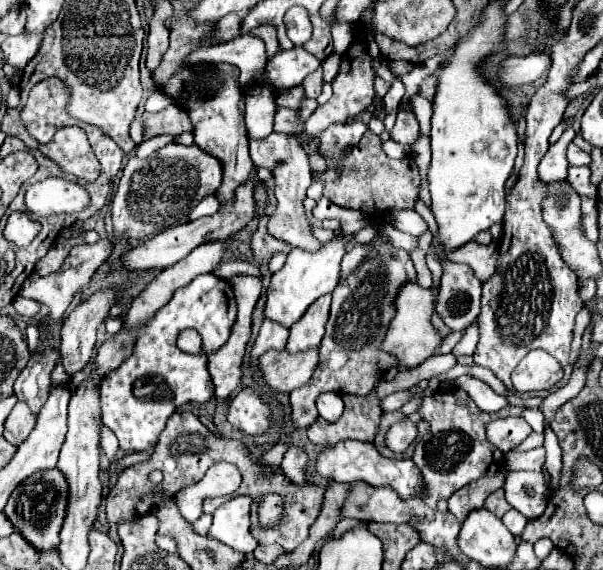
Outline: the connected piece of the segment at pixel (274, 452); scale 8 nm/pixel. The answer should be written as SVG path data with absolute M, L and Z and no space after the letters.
M275 444L271 450L267 450L265 454L263 454L263 462L267 462L267 464L271 464L271 466L275 466L275 464L279 464L281 462L281 458L283 458L283 454L285 454L285 450L287 450L287 444Z

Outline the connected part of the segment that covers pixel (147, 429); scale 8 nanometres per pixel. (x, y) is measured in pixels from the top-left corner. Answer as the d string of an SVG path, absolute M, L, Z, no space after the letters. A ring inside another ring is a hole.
M201 274L189 286L179 288L173 294L171 302L167 306L163 306L155 314L153 320L147 322L147 326L141 330L141 334L137 338L133 356L127 362L123 362L115 372L111 372L103 380L103 386L101 386L103 424L113 430L113 434L119 440L119 448L121 450L125 450L125 452L153 450L157 440L159 440L159 434L165 428L167 418L173 412L177 412L179 406L183 406L187 402L207 402L213 396L213 382L211 382L209 372L207 372L207 358L205 358L205 354L211 354L213 350L219 350L227 342L227 338L231 334L231 328L235 324L235 318L237 318L237 302L235 302L231 284L221 280L215 274ZM183 328L195 328L201 334L201 338L203 338L203 352L201 354L193 356L193 354L181 352L177 348L175 340L177 340L177 334Z

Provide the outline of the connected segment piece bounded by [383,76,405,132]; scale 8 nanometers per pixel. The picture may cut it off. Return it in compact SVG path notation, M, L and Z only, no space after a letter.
M395 76L389 92L387 92L385 98L383 98L385 112L387 112L387 118L383 120L383 124L387 132L390 132L395 124L395 114L397 114L397 110L399 110L399 102L403 100L403 96L405 96L405 86L403 86L401 78Z

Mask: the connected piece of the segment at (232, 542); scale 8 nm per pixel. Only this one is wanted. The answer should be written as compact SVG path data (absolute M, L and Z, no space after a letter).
M235 496L229 502L221 504L213 512L213 524L209 528L209 538L215 538L239 552L251 554L257 546L249 532L249 496Z

